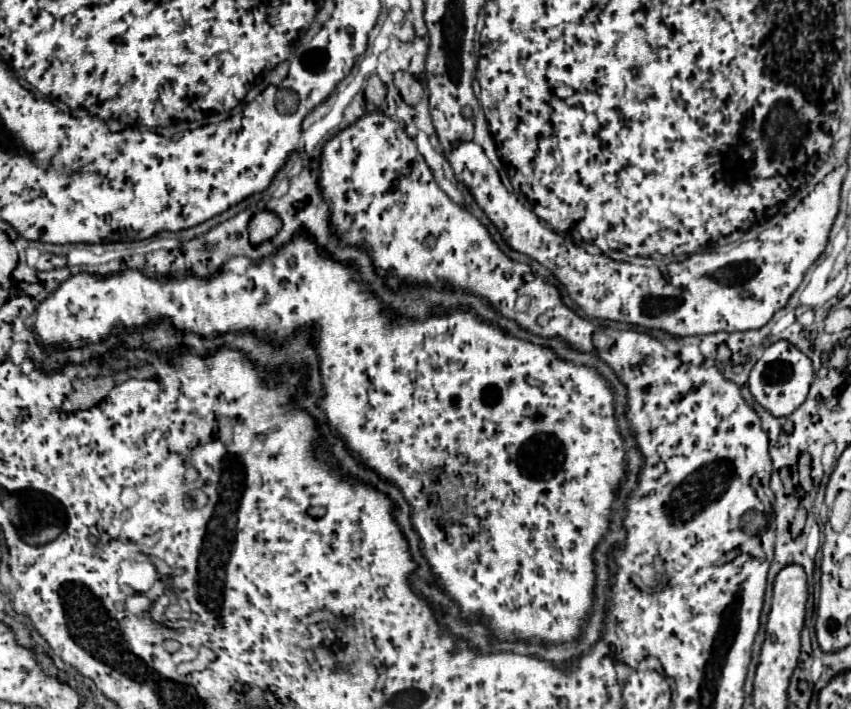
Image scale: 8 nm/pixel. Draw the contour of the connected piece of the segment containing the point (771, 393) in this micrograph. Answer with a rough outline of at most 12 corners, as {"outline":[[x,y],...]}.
{"outline":[[787,340],[749,374],[757,404],[779,418],[803,404],[815,372]]}

